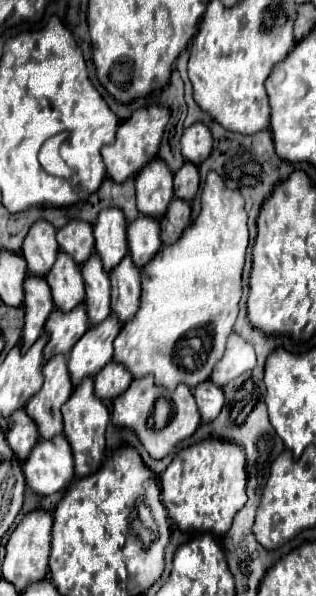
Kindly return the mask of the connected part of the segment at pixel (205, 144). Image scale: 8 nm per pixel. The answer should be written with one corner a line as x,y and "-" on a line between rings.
204,123
190,125
184,131
182,139
180,139
180,147
182,147
184,159
194,163
194,165
200,165
210,155
212,145
214,145
212,133
210,133
210,129

